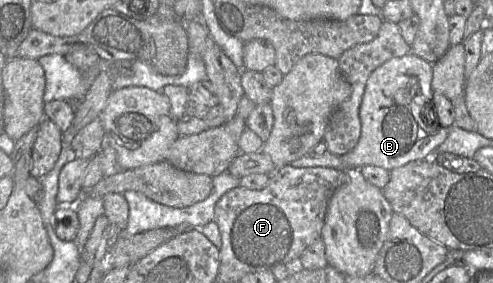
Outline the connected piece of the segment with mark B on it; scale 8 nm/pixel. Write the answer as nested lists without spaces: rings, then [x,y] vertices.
[[[410,52],[386,61],[370,74],[359,107],[360,137],[351,151],[340,156],[341,168],[338,170],[360,169],[365,165],[374,165],[391,171],[415,160],[433,159],[437,148],[446,140],[449,128],[434,123],[436,107],[430,105],[434,92],[431,86],[432,66],[433,64]]]

